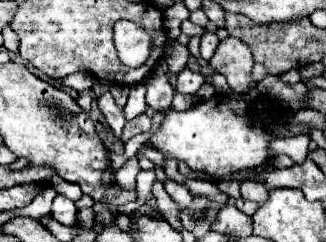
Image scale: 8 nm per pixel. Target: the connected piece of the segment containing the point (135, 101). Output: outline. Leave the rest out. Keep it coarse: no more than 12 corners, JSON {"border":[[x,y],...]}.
{"border":[[133,85],[125,105],[127,121],[147,109],[145,87]]}

